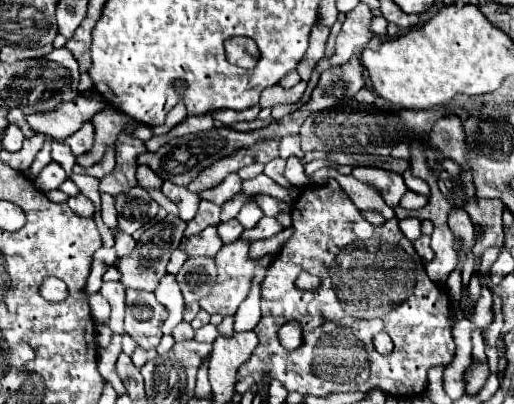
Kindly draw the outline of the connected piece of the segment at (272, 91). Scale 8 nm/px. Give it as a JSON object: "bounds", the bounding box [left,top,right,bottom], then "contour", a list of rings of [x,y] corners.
{"bounds":[260,82,306,108],"contour":[[[300,82],[296,84],[294,88],[282,88],[282,86],[272,86],[272,88],[266,88],[262,92],[262,98],[260,98],[260,108],[274,108],[274,106],[280,106],[280,104],[296,104],[302,94],[304,94],[304,88],[306,88],[306,82]]]}

